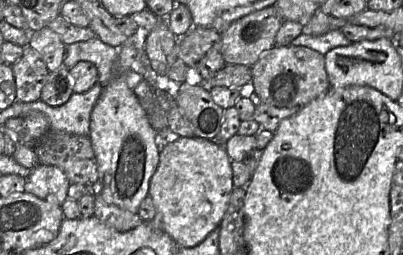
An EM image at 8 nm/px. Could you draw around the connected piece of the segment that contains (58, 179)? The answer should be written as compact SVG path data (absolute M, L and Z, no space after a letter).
M37 165L26 178L25 191L40 199L62 204L68 198L70 181L65 173L52 165Z

